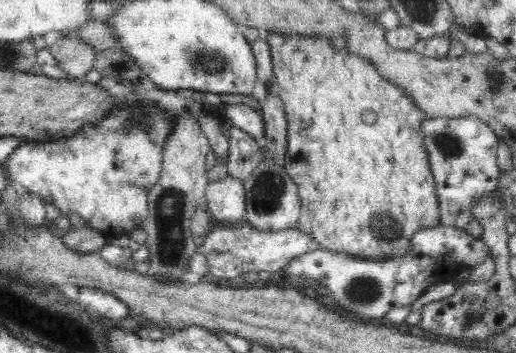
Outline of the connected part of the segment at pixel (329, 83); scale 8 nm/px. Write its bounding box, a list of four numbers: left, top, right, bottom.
[264,33,441,259]

